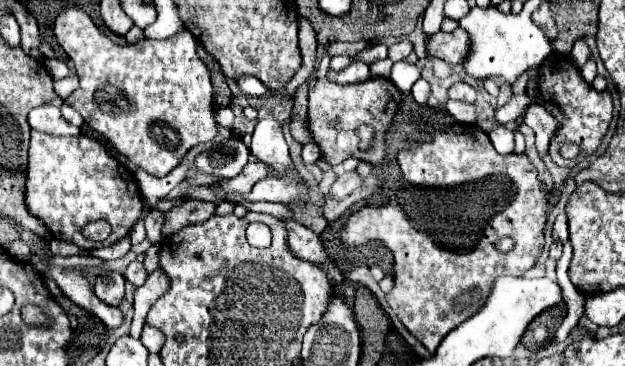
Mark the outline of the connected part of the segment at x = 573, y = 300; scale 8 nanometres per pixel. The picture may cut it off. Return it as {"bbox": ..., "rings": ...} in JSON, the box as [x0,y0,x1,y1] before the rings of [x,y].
{"bbox":[554,242,584,344],"rings":[[[566,242],[564,244],[564,252],[556,264],[556,274],[558,274],[558,284],[562,288],[562,300],[566,302],[566,308],[568,308],[568,314],[564,318],[564,322],[560,324],[556,336],[554,336],[554,342],[560,344],[568,338],[568,332],[578,324],[578,320],[584,316],[584,294],[580,294],[576,290],[576,286],[570,282],[568,278],[568,266],[570,266],[570,260],[572,260],[572,244]]]}

